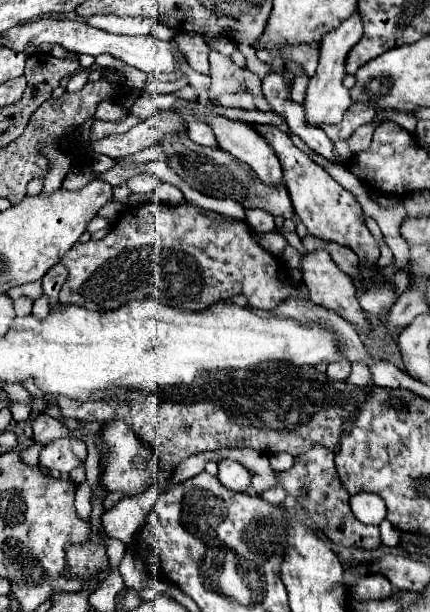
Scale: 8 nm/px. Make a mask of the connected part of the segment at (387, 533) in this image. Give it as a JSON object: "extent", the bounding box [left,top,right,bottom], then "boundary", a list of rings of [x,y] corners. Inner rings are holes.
{"extent":[379,519,400,547],"boundary":[[[384,519],[379,525],[379,530],[383,545],[394,547],[399,544],[400,531],[390,521]]]}

